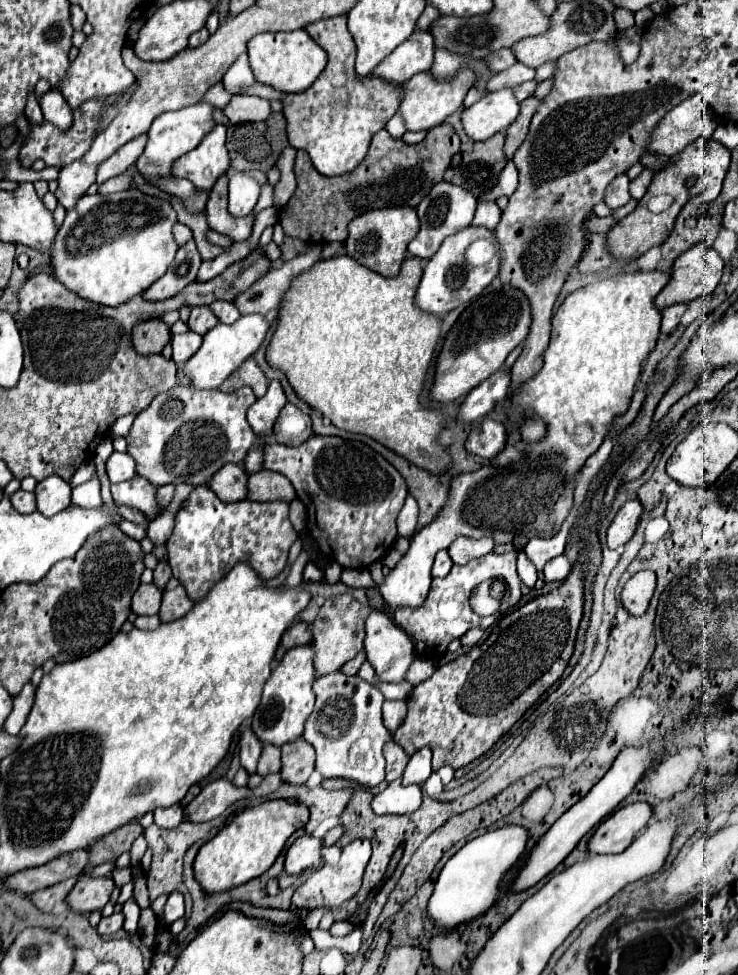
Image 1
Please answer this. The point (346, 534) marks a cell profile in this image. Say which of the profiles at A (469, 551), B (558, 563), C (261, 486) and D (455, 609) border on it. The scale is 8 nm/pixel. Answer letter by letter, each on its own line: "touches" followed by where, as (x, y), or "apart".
A: apart
B: apart
C: touches (283, 476)
D: apart

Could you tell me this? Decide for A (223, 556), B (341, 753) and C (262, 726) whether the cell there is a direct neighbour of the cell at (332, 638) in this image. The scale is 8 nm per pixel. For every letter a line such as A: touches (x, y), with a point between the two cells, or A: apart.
A: apart
B: touches (328, 673)
C: touches (314, 659)

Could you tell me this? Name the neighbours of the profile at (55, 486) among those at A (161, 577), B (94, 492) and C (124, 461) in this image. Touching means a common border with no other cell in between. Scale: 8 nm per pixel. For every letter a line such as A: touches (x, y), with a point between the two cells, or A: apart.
A: apart
B: touches (70, 495)
C: apart

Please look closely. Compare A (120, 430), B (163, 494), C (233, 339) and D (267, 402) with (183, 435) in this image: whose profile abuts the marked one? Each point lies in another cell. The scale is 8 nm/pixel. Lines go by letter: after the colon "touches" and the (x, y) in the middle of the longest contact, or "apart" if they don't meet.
A: touches (131, 427)
B: touches (167, 483)
C: touches (202, 388)
D: touches (249, 423)

